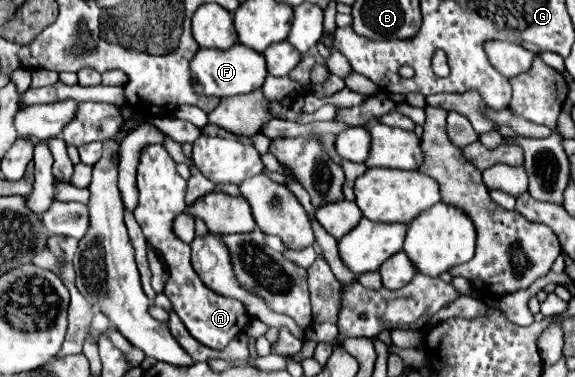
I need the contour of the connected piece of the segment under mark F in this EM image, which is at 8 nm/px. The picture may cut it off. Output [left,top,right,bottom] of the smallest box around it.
[190,43,266,97]

